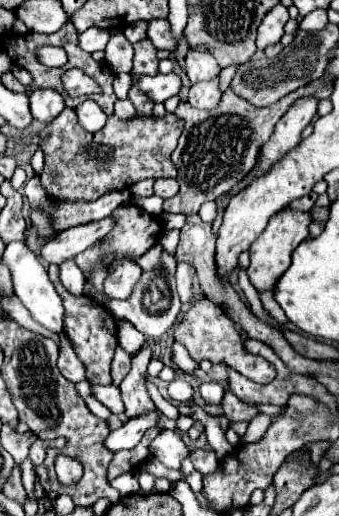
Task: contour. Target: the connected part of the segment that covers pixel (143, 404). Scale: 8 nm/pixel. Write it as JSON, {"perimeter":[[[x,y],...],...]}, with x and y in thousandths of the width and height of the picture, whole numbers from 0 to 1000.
{"perimeter":[[[422,672],[386,700],[386,719],[357,742],[357,769],[369,781],[369,804],[398,808],[422,797],[451,797],[457,785],[428,754],[434,734],[434,707],[445,700],[445,676]]]}

